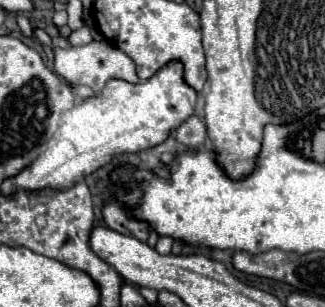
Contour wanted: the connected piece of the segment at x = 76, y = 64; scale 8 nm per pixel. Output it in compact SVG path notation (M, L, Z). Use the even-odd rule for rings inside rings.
M90 42L86 46L76 46L76 48L66 48L66 50L54 48L54 54L56 54L56 58L54 58L56 74L62 76L68 84L88 84L94 90L94 94L102 92L106 82L112 78L120 78L130 84L140 82L134 72L134 62L120 48L116 48L108 42Z

